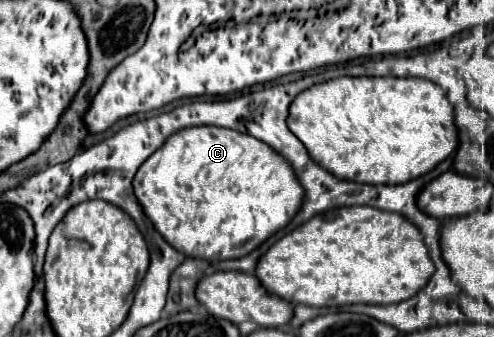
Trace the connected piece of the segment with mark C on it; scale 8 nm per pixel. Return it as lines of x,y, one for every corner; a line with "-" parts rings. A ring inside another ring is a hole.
188,127
188,129
182,129
178,133
174,133
170,139
166,139
166,143
138,169
136,177
134,177
134,195
138,195
138,201
142,205
142,209
146,211
146,217
152,221
154,229
164,235
164,239
176,249
180,251
182,255
186,257
198,257
198,259
240,259
244,255
248,255
252,249
256,249
262,241
266,241
272,233
276,233
278,229
286,227
288,221
296,215
296,211
300,209
300,203
302,203
302,187
294,175
294,171
290,169
290,165
276,153
272,151
266,143
250,137
250,135
244,135
244,133
238,133
234,129
220,129
220,127

